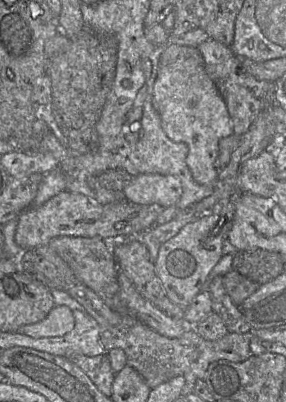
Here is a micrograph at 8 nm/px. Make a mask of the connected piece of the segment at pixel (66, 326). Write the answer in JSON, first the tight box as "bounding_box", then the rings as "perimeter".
{"bounding_box":[17,306,75,338],"perimeter":[[[54,306],[48,315],[41,321],[24,325],[17,333],[32,338],[62,337],[69,333],[75,325],[72,310],[67,306]]]}

